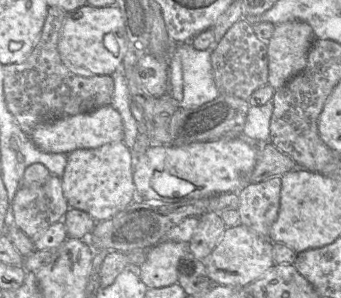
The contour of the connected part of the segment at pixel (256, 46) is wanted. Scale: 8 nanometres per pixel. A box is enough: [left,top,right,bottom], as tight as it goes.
[211,18,267,100]

